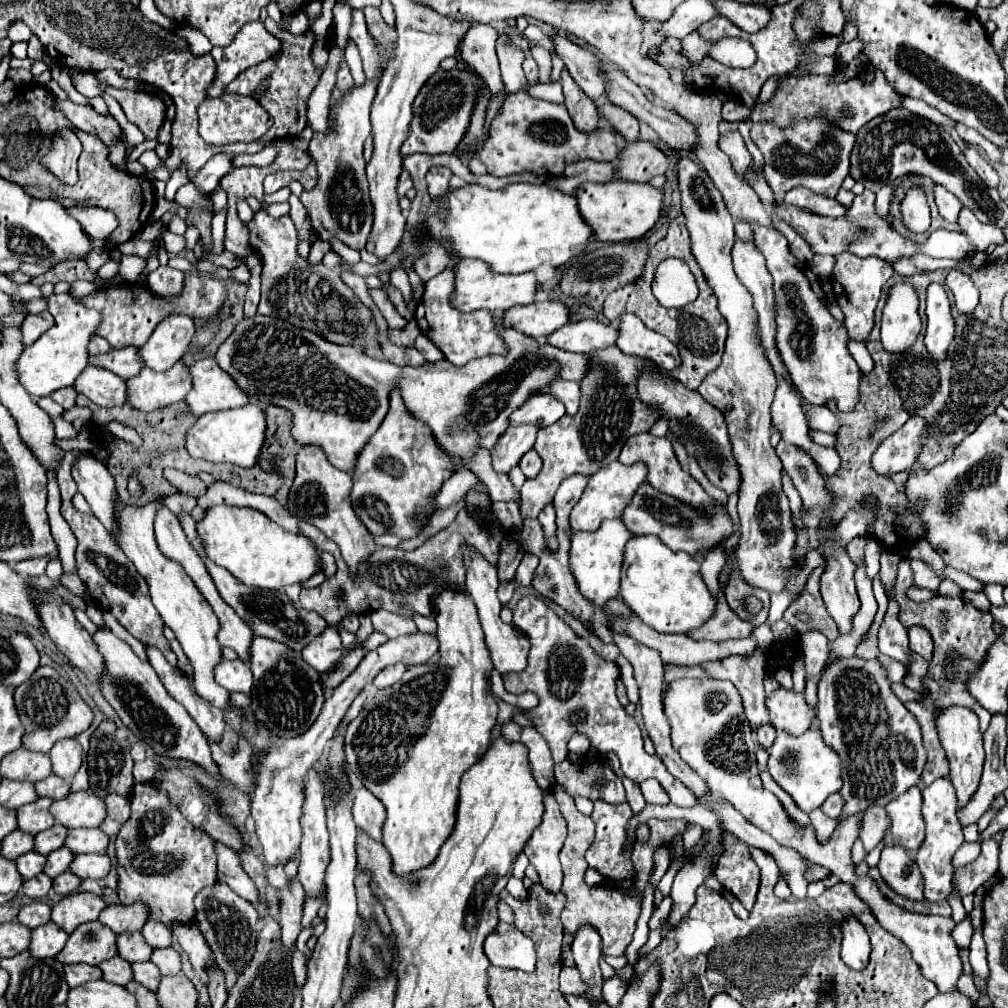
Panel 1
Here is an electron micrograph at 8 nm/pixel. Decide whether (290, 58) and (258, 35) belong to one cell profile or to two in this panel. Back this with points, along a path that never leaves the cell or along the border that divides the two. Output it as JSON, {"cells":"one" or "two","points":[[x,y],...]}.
{"cells":"two","points":[[231,83],[245,69],[250,69],[267,59],[278,57],[283,53],[285,47],[282,47],[281,41],[267,30],[264,21]]}

